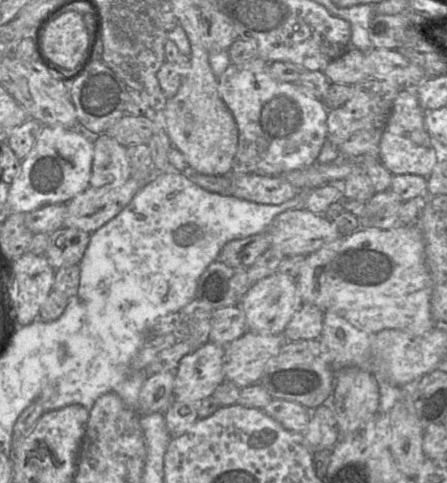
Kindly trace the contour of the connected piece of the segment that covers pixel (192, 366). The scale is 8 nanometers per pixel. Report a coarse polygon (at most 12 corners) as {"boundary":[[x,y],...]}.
{"boundary":[[224,347],[182,358],[173,400],[199,403],[225,381]]}

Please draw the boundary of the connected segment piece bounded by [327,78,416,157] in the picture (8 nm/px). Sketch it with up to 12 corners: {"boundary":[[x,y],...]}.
{"boundary":[[366,78],[328,110],[327,140],[344,156],[376,155],[401,89]]}

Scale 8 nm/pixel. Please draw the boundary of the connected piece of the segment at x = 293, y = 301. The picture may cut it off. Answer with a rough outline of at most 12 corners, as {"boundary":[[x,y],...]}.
{"boundary":[[276,271],[240,302],[249,331],[283,335],[302,305],[296,278]]}

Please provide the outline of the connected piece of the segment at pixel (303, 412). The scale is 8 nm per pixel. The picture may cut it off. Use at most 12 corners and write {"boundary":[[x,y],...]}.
{"boundary":[[273,399],[261,410],[285,429],[306,431],[309,409]]}

